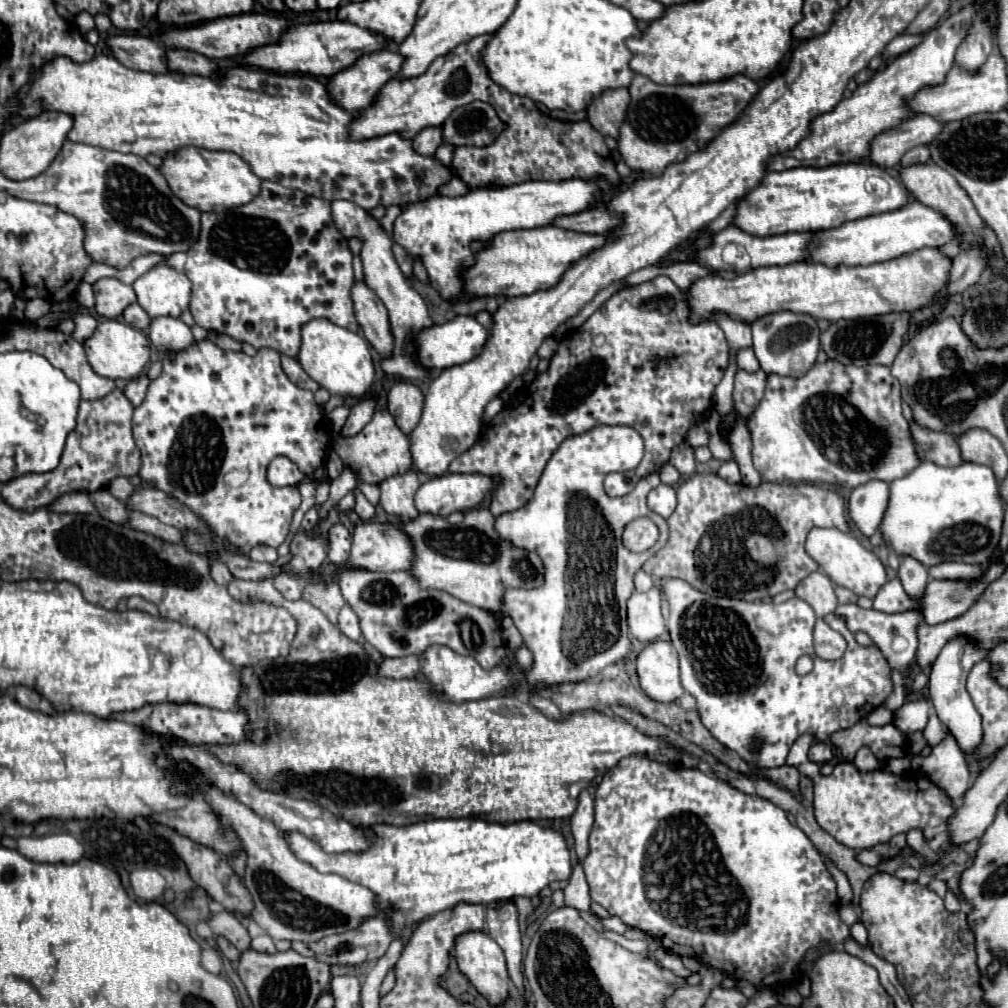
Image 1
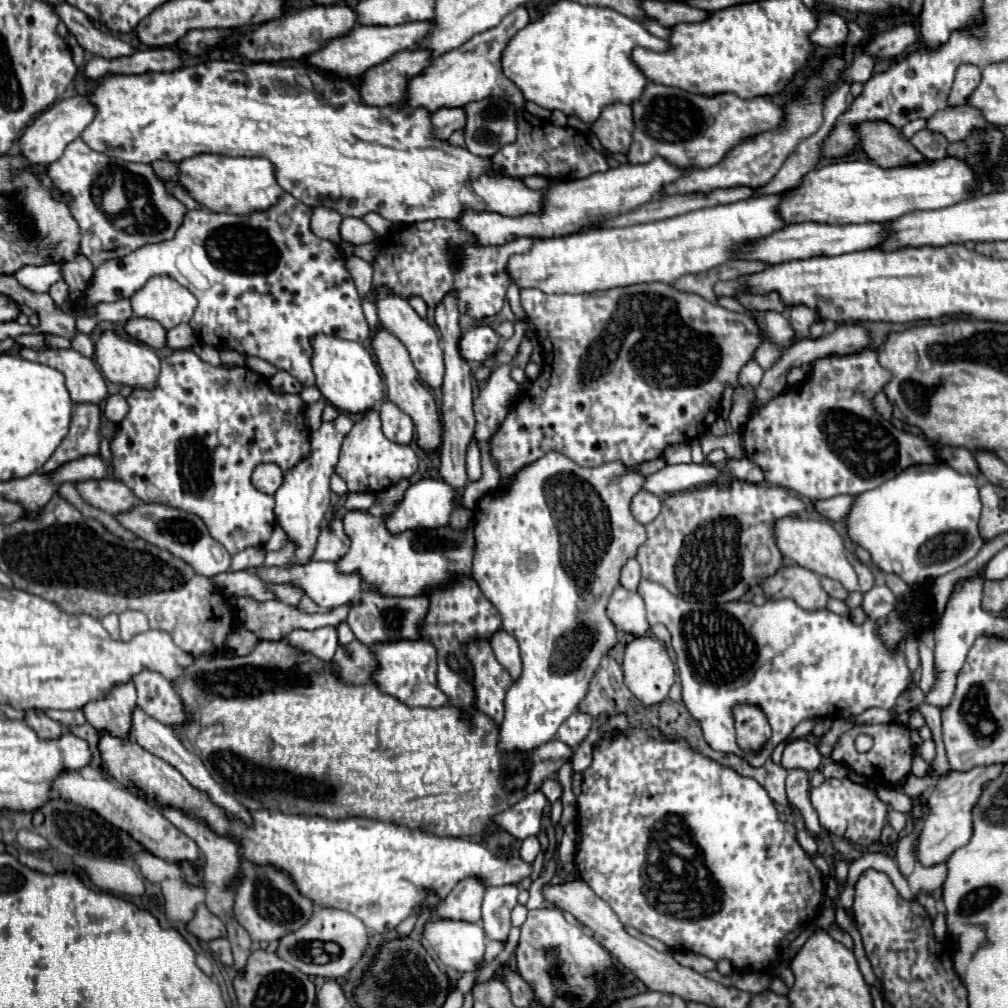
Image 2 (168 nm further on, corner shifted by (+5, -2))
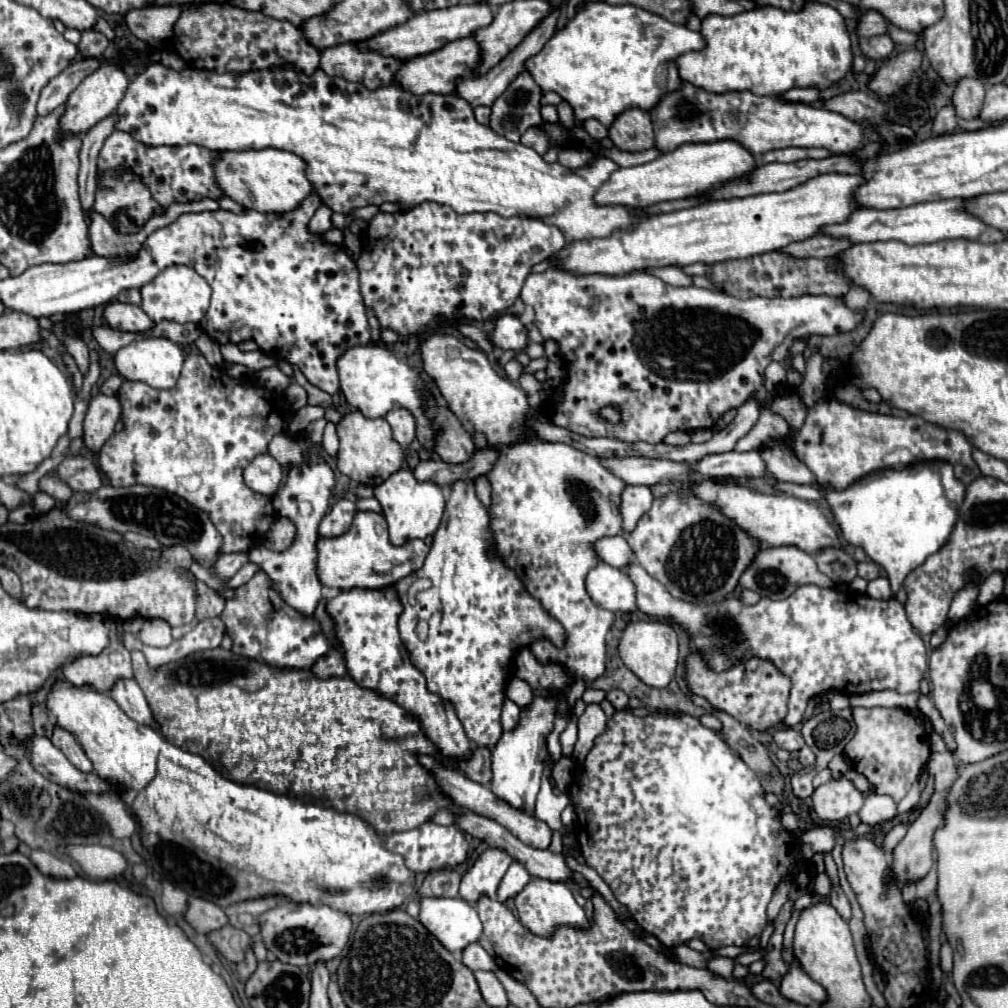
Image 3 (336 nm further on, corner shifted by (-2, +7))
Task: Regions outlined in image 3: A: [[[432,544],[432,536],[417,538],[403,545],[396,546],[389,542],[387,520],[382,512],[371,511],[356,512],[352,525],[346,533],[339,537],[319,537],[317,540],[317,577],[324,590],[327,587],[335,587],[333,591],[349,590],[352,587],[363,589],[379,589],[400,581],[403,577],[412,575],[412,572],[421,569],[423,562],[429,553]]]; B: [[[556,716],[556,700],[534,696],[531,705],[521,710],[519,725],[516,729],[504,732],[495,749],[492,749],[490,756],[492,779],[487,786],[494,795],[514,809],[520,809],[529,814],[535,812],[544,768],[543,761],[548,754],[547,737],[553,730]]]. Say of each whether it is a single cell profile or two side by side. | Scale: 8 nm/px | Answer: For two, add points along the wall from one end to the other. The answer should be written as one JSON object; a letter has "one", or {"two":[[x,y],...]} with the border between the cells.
{"A":"one","B":"one"}

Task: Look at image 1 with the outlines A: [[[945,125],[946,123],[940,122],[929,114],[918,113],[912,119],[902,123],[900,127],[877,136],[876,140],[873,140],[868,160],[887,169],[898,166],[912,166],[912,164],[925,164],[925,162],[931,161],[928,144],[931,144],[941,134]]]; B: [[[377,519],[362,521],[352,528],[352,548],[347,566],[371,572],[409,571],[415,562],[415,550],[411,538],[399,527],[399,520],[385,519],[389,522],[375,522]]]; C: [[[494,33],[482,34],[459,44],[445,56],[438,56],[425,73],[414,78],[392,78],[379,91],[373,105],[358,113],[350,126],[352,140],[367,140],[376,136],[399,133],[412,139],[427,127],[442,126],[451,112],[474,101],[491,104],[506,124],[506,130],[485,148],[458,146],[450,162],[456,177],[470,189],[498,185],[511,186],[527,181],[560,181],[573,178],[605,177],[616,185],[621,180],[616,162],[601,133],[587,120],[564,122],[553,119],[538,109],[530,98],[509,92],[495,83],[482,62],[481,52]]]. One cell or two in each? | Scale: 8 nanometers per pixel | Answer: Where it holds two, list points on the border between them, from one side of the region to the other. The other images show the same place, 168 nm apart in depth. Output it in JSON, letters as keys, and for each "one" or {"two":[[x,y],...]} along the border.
{"A":{"two":[[927,144],[921,143],[911,147],[900,158],[899,165]]},"B":"one","C":"one"}

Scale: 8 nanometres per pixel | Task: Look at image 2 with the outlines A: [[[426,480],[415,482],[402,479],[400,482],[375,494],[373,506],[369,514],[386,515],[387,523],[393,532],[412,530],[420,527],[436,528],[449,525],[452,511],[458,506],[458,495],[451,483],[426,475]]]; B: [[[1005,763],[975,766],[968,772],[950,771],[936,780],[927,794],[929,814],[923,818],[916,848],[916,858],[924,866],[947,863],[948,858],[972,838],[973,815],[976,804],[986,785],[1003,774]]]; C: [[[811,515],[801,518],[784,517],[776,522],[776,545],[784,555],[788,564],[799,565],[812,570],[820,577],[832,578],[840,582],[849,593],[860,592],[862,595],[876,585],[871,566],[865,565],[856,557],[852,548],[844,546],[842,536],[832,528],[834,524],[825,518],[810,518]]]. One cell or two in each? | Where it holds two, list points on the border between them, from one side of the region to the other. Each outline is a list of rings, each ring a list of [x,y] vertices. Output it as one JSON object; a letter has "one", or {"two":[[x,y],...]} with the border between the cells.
{"A":{"two":[[412,481],[405,490],[398,507],[386,515]]},"B":"one","C":"one"}

